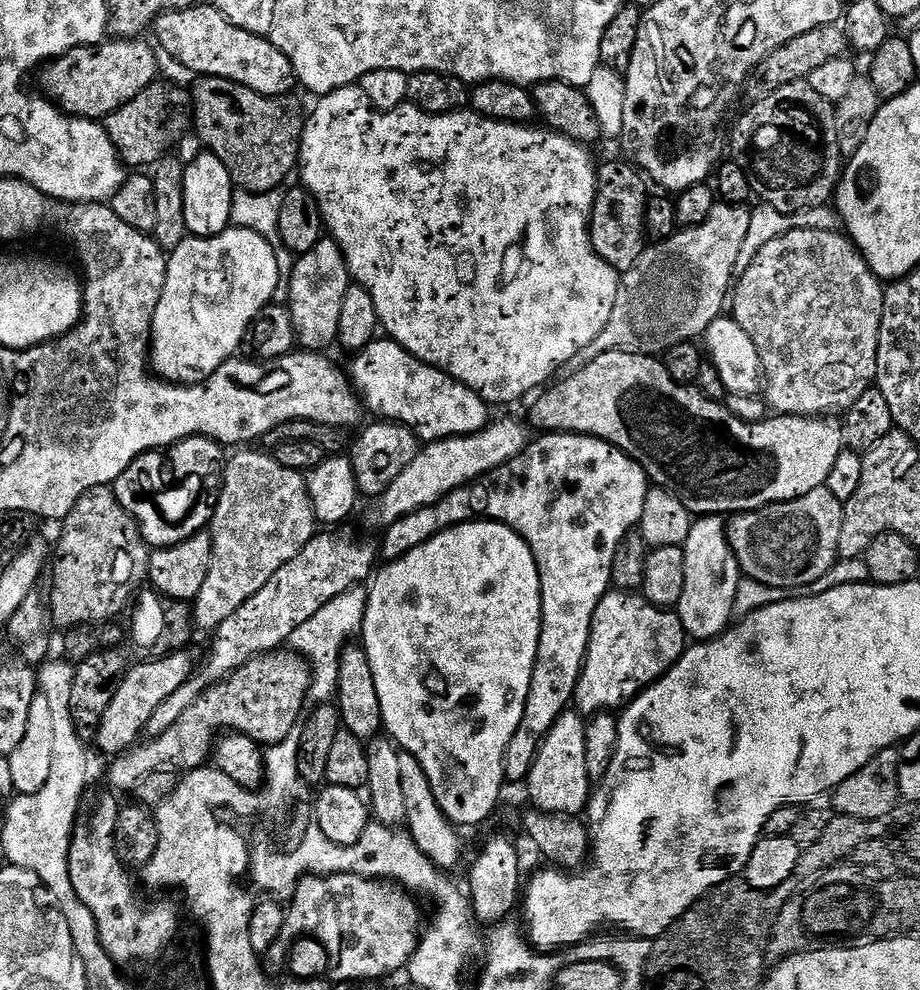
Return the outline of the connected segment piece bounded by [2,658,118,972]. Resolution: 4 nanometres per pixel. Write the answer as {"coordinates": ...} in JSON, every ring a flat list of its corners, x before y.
{"coordinates":[[51,659,39,667,36,684,42,699,49,703,51,722,54,723,54,746,51,748,51,758,48,763,50,775,41,790,32,795,18,794,6,812,2,826,2,850,7,858,5,860,11,867,30,870,38,876,39,880,47,886,48,892,59,904,59,908,70,926,71,938,74,940,76,953,83,962,83,968,89,972,117,972,117,965,105,952,101,945,100,935,97,932,97,923,89,908,78,898,77,892,70,882,69,872,69,846,77,825,76,816,82,802,84,788,90,778,90,760,87,745,81,740,72,720,70,712,72,684,75,678,75,667,66,660]]}

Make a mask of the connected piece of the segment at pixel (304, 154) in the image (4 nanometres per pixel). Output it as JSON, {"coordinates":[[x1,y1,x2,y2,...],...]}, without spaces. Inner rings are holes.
{"coordinates":[[359,86,339,88,337,92,319,97,318,103,320,105,304,121,298,176,304,179,301,180,303,187,318,202,325,229,331,239,339,244,346,258,349,277,373,296,379,327,388,331,385,333,406,352,416,356,422,363,452,376,458,383,476,391,487,405,495,406,512,404,523,396,531,397,537,390,543,389,553,379,552,372,558,371,563,364,571,365,572,359,583,348,593,344,602,330,606,330,606,322,610,322,620,289,621,273,596,254,588,238,588,223,598,187,598,164,592,161,588,153,591,151,585,145,544,126,536,128,487,120,471,110,429,116,405,102,389,112,375,111]]}

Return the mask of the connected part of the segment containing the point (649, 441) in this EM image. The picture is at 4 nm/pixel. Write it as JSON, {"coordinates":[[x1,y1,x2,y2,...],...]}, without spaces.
{"coordinates":[[603,352,598,354,598,358,594,358,586,366,575,369,571,374,573,376,566,377,561,384,553,383,551,386,545,387,535,397,535,400,537,400,536,405,532,408,532,420,538,427,544,428,540,430,548,434,574,432,578,436,597,436,599,440,605,440,614,445,614,447,621,448,626,455,634,458,644,467,644,472,655,487,664,488,667,492,673,492,682,502,682,506,686,506,686,510,697,517,715,516,725,514,724,512,728,512,727,514,757,512,759,508,767,508,769,504,790,502,802,494,810,494,810,490,823,488,827,485,830,478,830,469,834,467,838,454,845,451,846,448,844,429,839,419,776,414,771,418,765,418,760,423,747,424,746,421,739,420,732,414,730,409,726,408,721,401,711,400,709,397,704,396,698,387,680,384,675,381,664,368,663,359,654,356,626,354,625,352]]}

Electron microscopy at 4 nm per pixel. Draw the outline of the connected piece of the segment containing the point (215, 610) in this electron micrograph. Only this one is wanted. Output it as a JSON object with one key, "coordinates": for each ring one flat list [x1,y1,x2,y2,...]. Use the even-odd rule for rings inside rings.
{"coordinates":[[246,448,225,463,223,488,208,527,212,540,206,580,193,601,193,623,215,631,239,606,266,586,313,539,318,530,309,500,308,483,301,472,289,470,269,453]]}

